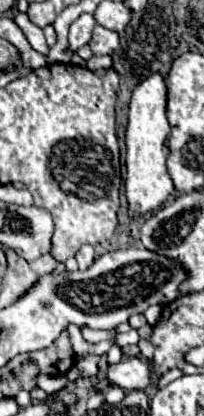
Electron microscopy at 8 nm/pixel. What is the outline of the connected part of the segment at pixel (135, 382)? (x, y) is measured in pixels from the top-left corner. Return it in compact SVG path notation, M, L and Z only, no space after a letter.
M122 359L120 363L108 365L108 381L122 387L124 391L144 389L150 381L150 367L142 359Z

